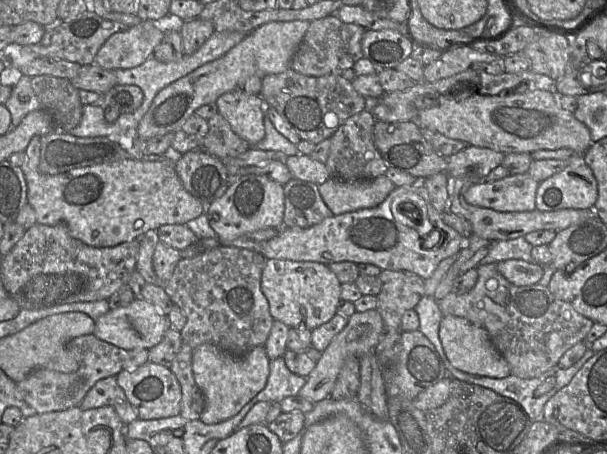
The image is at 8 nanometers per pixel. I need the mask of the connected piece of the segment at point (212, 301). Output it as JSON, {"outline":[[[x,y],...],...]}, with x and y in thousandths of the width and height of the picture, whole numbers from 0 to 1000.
{"outline":[[[357,542],[351,548],[333,551],[316,568],[300,568],[287,593],[270,637],[285,667],[295,674],[306,696],[306,714],[297,727],[300,762],[285,793],[280,815],[287,822],[298,850],[300,919],[310,925],[328,925],[338,896],[336,872],[325,850],[316,815],[316,782],[323,764],[334,758],[353,760],[384,782],[400,784],[422,762],[435,762],[451,709],[443,683],[443,667],[430,639],[430,608],[440,568],[430,557],[384,542]]]}

